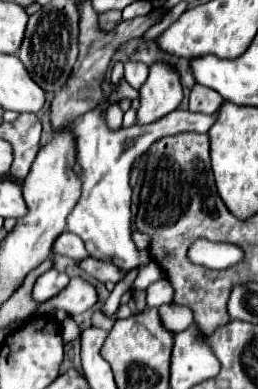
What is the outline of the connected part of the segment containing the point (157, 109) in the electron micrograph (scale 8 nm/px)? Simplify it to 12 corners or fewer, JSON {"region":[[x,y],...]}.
{"region":[[153,64],[137,124],[153,124],[183,100],[179,74]]}

